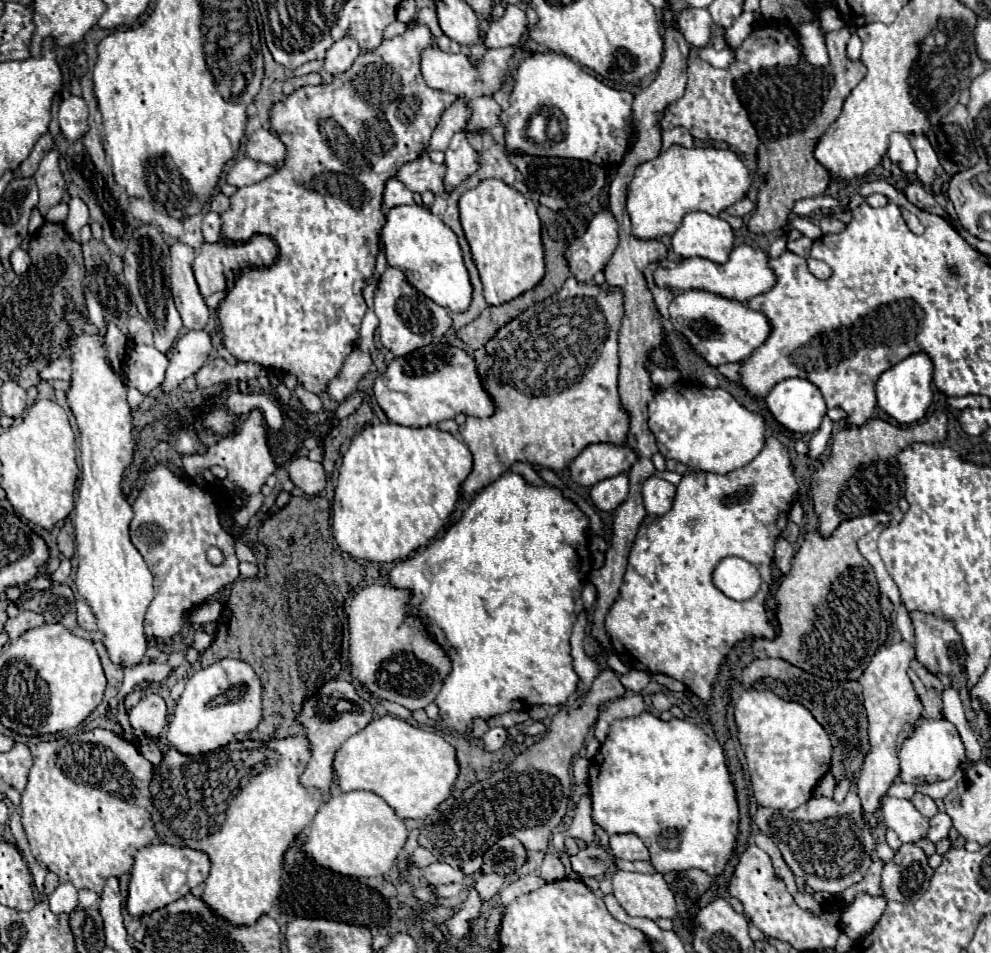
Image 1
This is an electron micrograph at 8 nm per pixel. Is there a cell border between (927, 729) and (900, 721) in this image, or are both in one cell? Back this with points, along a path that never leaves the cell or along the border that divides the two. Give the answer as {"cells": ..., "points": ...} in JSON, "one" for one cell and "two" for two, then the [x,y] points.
{"cells":"two","points":[[898,776],[898,753],[902,749],[903,743],[913,734],[914,728],[916,728],[916,726],[923,720],[923,717]]}

